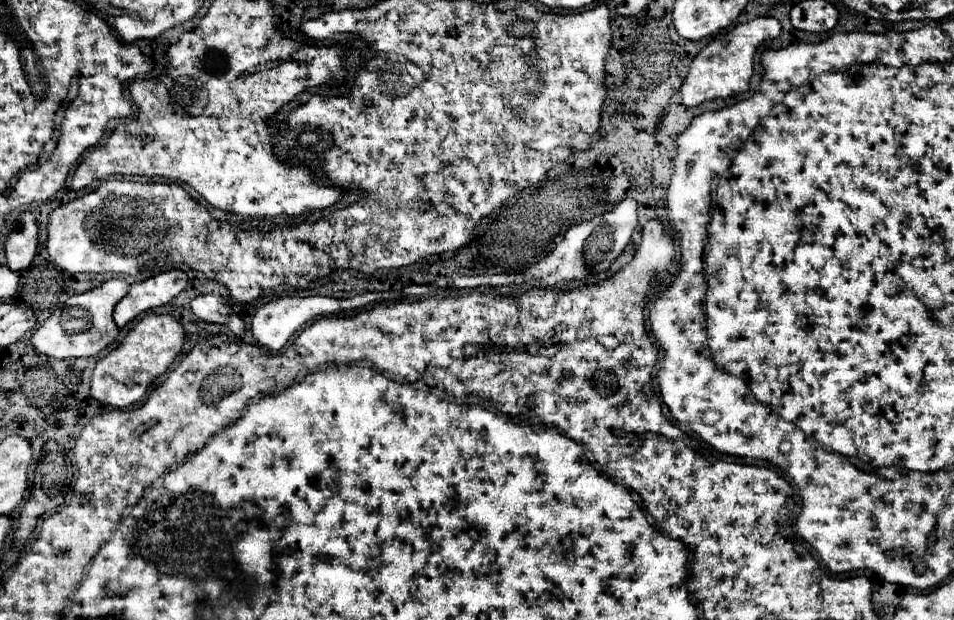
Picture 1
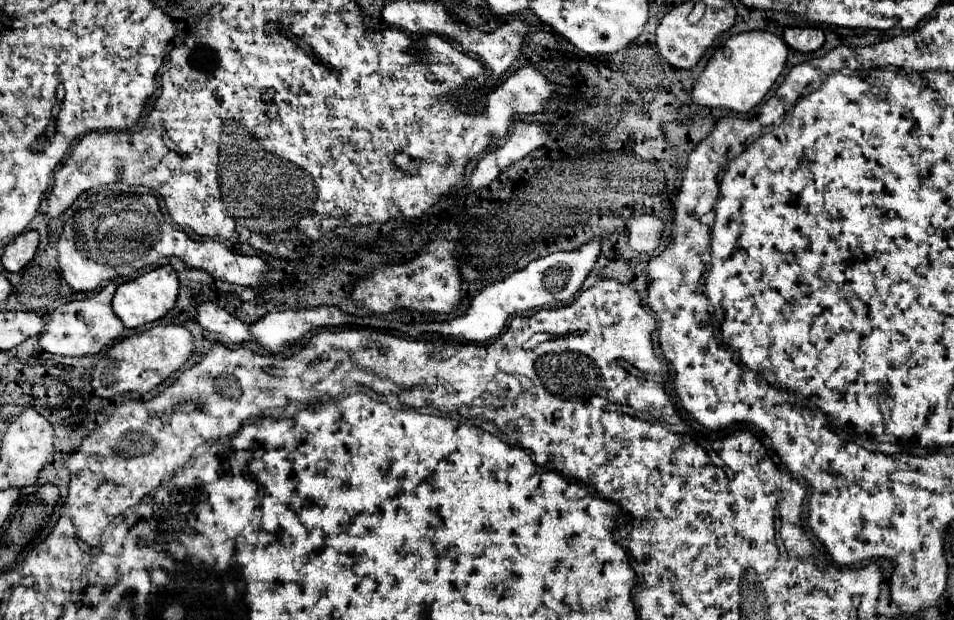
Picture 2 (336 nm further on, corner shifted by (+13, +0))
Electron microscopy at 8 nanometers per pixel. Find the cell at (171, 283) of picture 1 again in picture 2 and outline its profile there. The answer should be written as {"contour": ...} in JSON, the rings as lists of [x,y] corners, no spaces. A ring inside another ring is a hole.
{"contour":[[[164,265],[136,277],[134,281],[126,281],[118,285],[118,291],[114,293],[114,299],[112,299],[112,307],[114,307],[114,313],[122,319],[122,323],[128,329],[132,329],[164,317],[174,307],[176,297],[178,297],[178,275],[172,265]]]}

